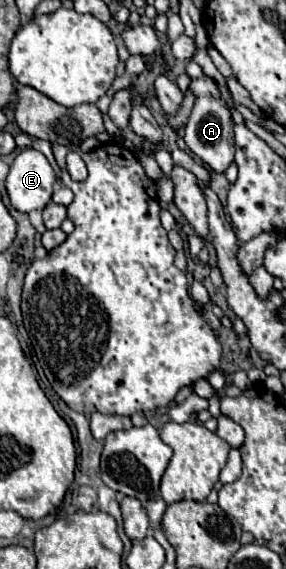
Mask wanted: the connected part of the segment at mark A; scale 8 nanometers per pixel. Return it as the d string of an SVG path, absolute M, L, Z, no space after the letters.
M209 77L193 79L189 89L197 95L197 103L185 127L185 135L183 135L185 145L193 151L193 155L197 155L211 169L211 173L225 173L227 167L233 163L233 153L235 153L233 119L227 109L227 103L221 99L217 85Z

